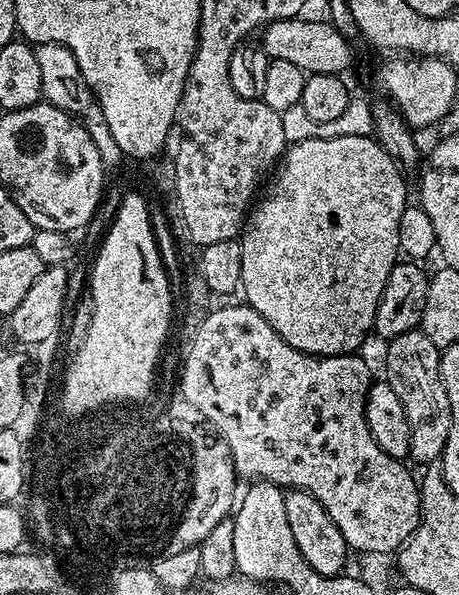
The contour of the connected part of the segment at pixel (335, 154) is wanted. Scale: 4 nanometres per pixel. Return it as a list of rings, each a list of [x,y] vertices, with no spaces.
[[[372,135],[311,138],[288,145],[272,173],[273,185],[266,190],[265,197],[261,196],[252,205],[239,235],[243,250],[243,278],[240,291],[245,292],[244,303],[250,304],[256,312],[263,314],[263,318],[271,322],[271,330],[275,330],[275,334],[279,334],[283,342],[312,356],[348,356],[356,353],[360,349],[357,347],[371,336],[375,310],[379,310],[379,298],[383,294],[383,286],[387,286],[387,274],[391,274],[391,270],[399,263],[399,220],[407,205],[404,175],[406,176],[406,173],[401,165],[395,162],[395,158],[391,158],[391,154],[387,154],[387,150],[383,150],[381,143]]]

